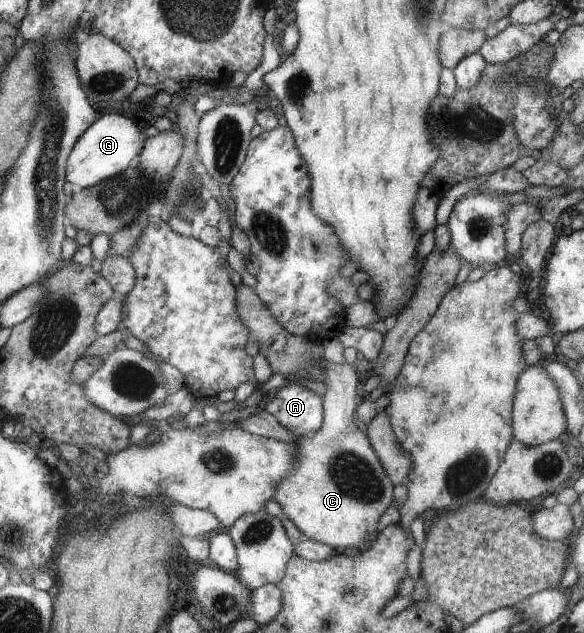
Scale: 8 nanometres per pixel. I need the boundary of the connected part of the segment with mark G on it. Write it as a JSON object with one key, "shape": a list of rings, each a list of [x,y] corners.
{"shape":[[[105,114],[105,116],[101,116],[94,124],[91,124],[90,128],[87,128],[86,133],[75,144],[67,164],[67,181],[70,181],[76,190],[85,189],[96,186],[103,180],[114,179],[116,175],[122,175],[123,170],[129,166],[138,166],[143,148],[149,137],[143,134],[144,131],[137,122],[129,120],[123,114]]]}

